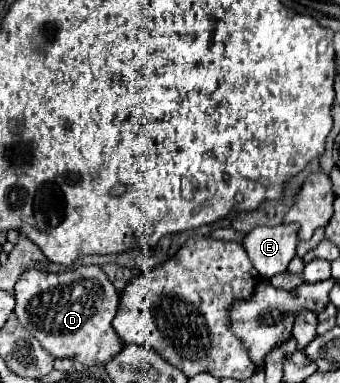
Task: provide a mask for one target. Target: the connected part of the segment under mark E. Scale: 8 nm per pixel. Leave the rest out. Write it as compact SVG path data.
M281 223L275 227L255 227L245 235L243 245L261 277L271 279L287 269L289 261L297 255L297 231L299 223Z

